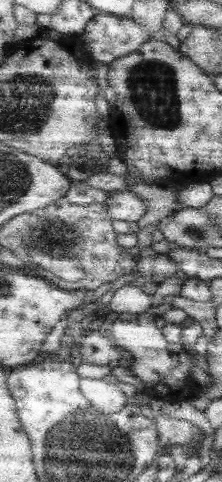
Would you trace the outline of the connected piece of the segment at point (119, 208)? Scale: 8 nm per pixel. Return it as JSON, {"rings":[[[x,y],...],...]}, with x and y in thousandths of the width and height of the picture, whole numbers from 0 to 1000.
{"rings":[[[590,392],[514,398],[468,421],[518,454],[541,459],[613,459],[617,463],[662,444],[667,419]]]}

